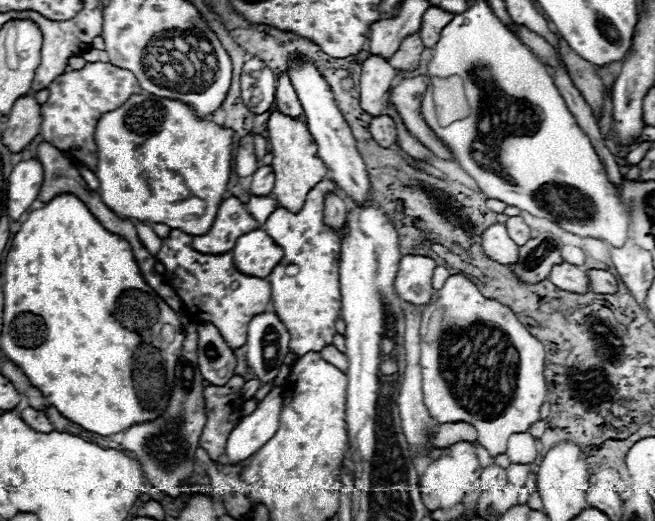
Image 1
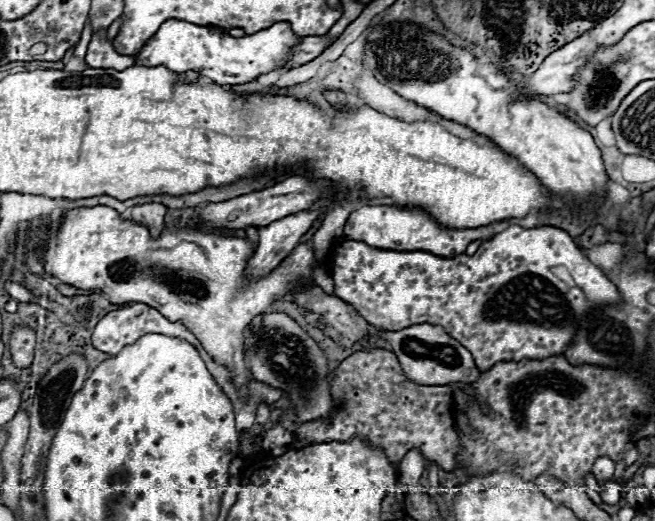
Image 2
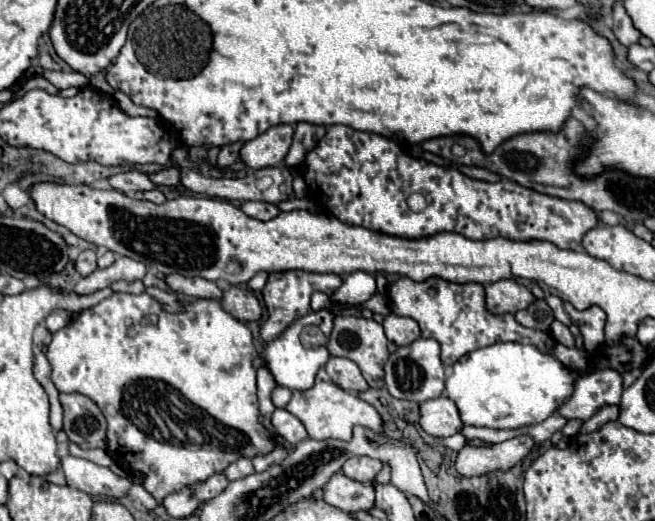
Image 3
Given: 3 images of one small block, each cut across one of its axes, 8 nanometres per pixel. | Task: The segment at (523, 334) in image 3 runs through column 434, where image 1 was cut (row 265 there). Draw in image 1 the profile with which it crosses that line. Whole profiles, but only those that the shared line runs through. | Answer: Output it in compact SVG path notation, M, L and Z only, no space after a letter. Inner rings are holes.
M322 180L306 196L306 204L298 214L284 208L276 208L276 214L264 224L264 232L284 250L284 258L266 278L272 286L272 304L278 318L284 322L290 334L290 350L296 358L308 352L320 352L324 346L332 344L336 330L334 324L342 310L340 296L340 246L344 238L344 228L330 228L324 224L324 194L332 190L332 182ZM296 264L300 272L288 276L286 266Z

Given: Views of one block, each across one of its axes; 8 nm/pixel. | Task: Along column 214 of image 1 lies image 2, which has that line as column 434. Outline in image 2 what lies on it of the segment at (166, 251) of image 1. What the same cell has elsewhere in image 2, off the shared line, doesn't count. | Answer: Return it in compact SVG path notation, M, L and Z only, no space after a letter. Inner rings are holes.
M508 226L482 242L474 256L460 254L454 258L426 254L422 250L414 250L414 254L398 254L396 250L374 250L364 242L344 240L332 248L330 276L334 278L336 296L352 304L374 328L402 330L414 324L442 326L446 334L458 338L458 342L472 352L480 370L490 370L490 366L498 362L542 360L554 354L564 354L590 310L596 306L618 306L618 302L622 302L618 288L602 268L594 266L564 230L552 226L530 230ZM560 266L564 266L574 278L574 286L568 286L554 274Z

